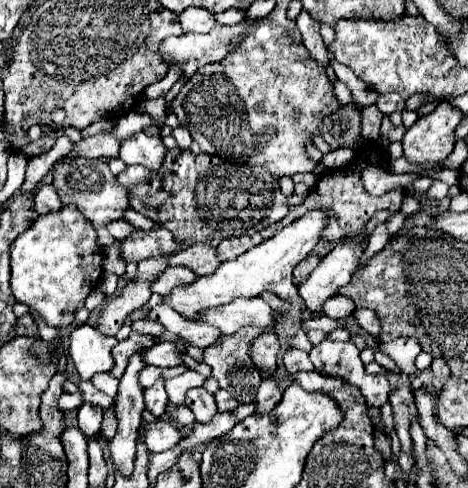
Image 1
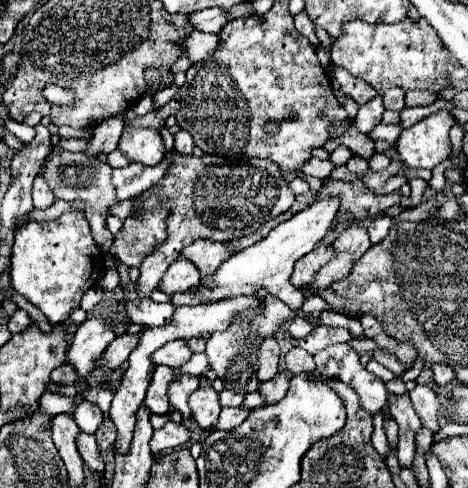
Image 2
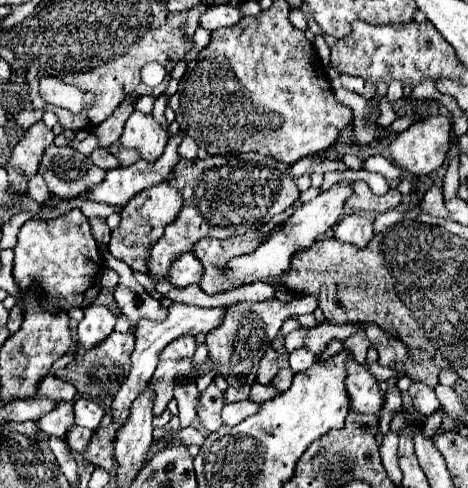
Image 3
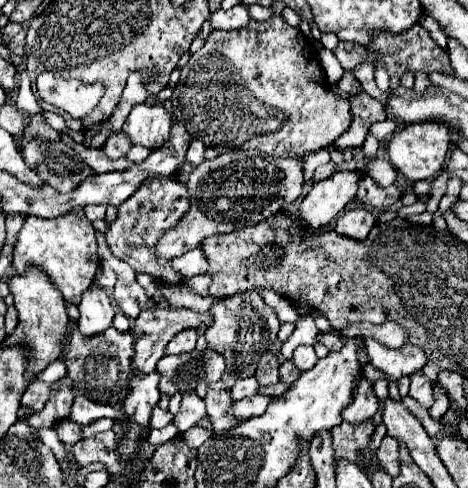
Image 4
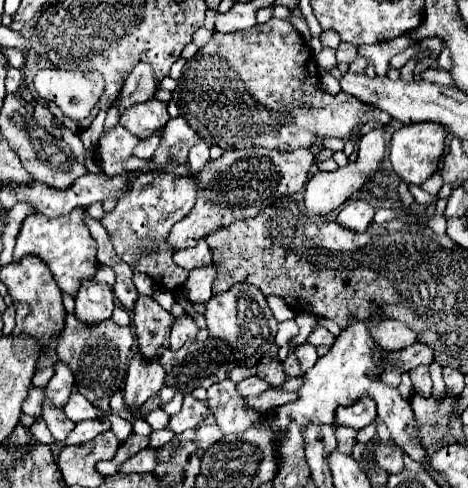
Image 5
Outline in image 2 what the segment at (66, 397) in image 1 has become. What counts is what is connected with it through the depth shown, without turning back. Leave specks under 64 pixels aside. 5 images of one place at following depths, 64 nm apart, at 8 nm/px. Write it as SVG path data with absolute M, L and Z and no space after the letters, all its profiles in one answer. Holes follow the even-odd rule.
M46 392L40 398L40 408L44 412L48 412L50 416L56 416L56 414L62 414L62 412L70 412L72 406L74 406L74 400L72 398L66 398L66 396L60 396L60 394Z

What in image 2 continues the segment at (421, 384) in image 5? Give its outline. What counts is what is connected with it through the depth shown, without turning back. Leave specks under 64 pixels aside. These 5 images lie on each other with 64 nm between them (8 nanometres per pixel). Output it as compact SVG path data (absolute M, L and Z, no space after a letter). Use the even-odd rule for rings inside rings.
M416 386L414 390L408 392L414 404L416 414L422 420L422 426L432 430L432 434L438 434L440 426L438 426L438 410L440 410L440 400L436 398L436 392L428 386Z

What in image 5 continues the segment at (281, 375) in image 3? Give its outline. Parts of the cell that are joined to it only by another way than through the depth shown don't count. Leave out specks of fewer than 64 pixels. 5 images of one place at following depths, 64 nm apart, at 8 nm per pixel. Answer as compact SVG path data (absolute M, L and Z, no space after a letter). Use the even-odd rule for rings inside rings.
M296 350L290 352L290 356L282 362L282 366L284 366L284 374L286 374L288 378L298 378L298 376L302 376L300 364L298 364L298 360L296 360Z

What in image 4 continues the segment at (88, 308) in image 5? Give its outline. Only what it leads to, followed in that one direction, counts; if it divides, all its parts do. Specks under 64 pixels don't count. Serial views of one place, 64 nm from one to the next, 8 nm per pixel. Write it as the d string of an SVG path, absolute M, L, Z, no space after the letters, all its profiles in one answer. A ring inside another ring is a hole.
M88 288L88 292L84 292L82 296L78 310L80 310L78 332L84 338L102 334L106 328L112 326L112 318L116 314L110 296L104 288Z

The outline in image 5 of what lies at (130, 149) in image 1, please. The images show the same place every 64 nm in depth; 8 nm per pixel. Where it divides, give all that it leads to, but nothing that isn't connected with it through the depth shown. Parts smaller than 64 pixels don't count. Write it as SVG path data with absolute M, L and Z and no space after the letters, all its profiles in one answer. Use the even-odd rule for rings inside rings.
M148 100L144 104L134 104L132 108L128 108L128 112L122 114L120 126L124 126L136 138L146 140L152 134L166 128L166 124L170 120L166 106L168 106L166 102L158 102L158 100Z

